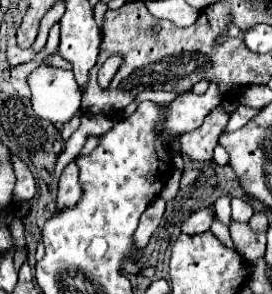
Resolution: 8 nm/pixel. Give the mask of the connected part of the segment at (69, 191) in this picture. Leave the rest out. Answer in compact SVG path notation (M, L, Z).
M73 160L73 162L67 164L67 168L63 170L63 176L59 180L57 210L63 210L63 208L69 208L69 206L77 204L79 194L81 194L81 188L79 188L79 168L77 168L77 164Z

